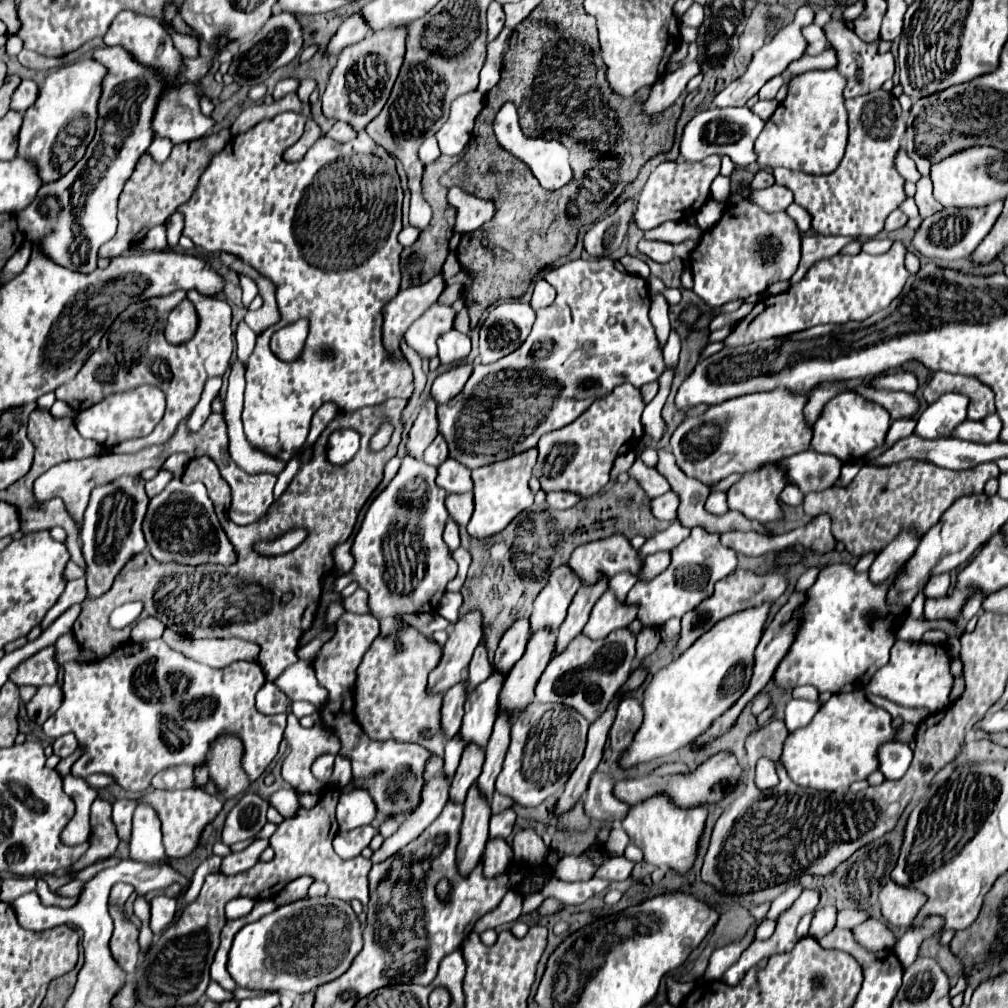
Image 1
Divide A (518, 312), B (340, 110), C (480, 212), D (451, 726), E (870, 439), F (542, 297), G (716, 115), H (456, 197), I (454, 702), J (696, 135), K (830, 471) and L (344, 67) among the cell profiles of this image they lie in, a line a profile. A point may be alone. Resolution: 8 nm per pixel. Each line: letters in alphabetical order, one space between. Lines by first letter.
A
B L
C H
D I
E
F
G J
K

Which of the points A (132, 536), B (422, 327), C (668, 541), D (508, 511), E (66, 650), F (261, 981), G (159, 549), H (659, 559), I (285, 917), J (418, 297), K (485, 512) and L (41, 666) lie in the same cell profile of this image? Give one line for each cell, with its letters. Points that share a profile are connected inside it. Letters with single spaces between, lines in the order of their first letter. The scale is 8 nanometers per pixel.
A
B
C
D K
E
F I
G
H
J
L

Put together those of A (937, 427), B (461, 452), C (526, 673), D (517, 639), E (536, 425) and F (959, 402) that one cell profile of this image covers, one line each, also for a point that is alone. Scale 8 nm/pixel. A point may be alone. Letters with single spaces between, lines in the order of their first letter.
A F
B E
C
D

